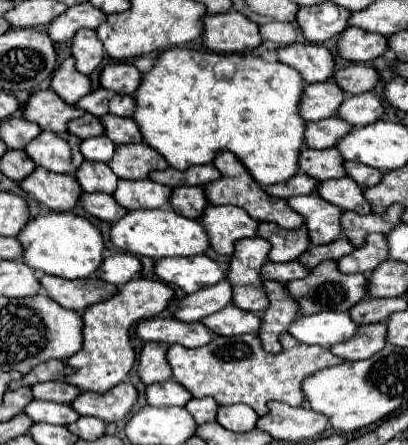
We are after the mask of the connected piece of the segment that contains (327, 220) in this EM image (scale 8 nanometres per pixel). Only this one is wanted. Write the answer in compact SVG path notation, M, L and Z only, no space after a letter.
M316 194L292 196L286 202L294 212L298 212L304 218L304 226L308 230L312 244L330 244L338 236L342 236L340 232L342 210L338 210L338 206L328 204Z

